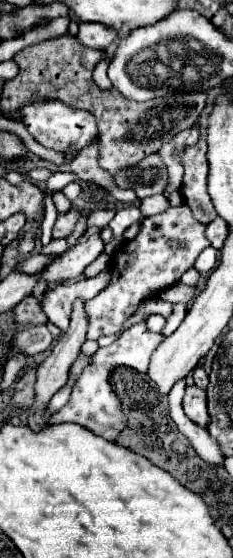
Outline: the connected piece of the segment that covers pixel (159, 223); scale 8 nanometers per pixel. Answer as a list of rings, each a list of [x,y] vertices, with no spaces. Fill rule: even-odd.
[[[187,205],[171,207],[155,217],[145,217],[137,237],[125,241],[113,255],[109,285],[97,297],[85,303],[89,323],[87,339],[119,333],[123,323],[139,309],[145,299],[157,297],[167,287],[179,283],[181,275],[195,265],[195,259],[205,247],[209,247],[209,241],[205,239],[205,225],[191,215]]]

